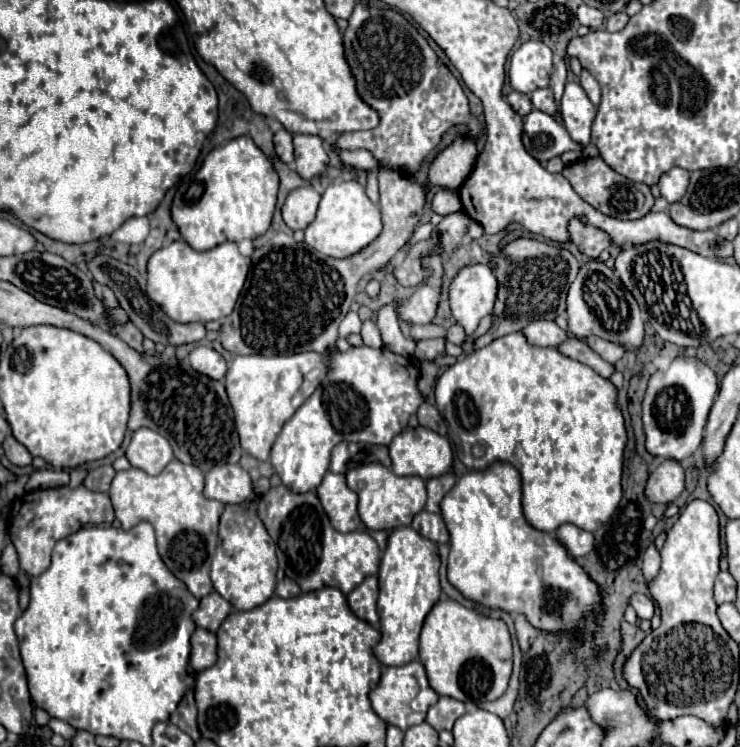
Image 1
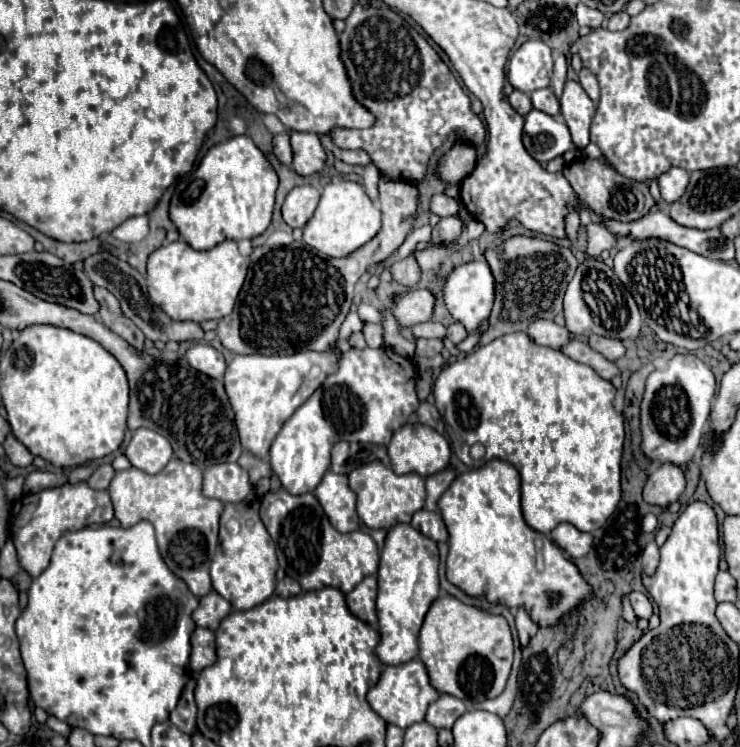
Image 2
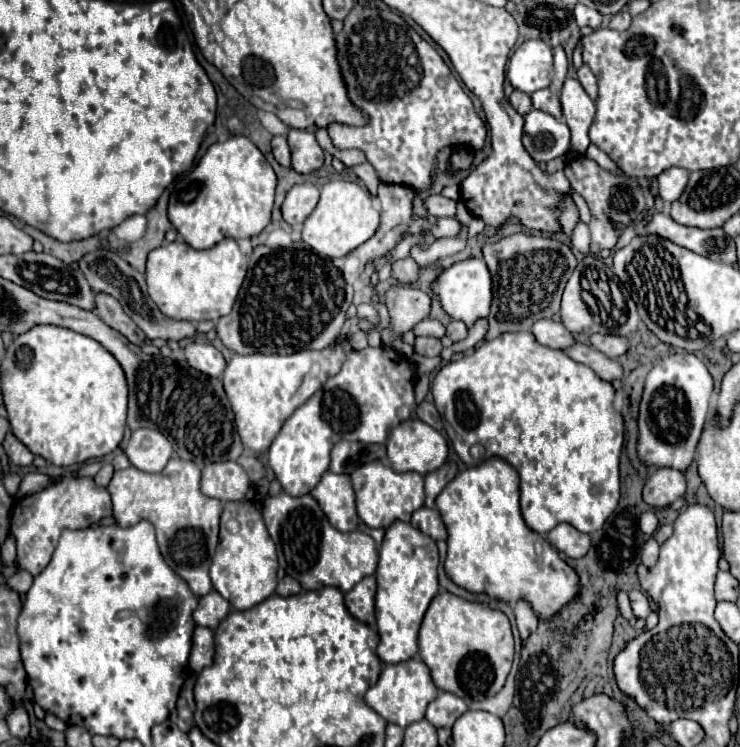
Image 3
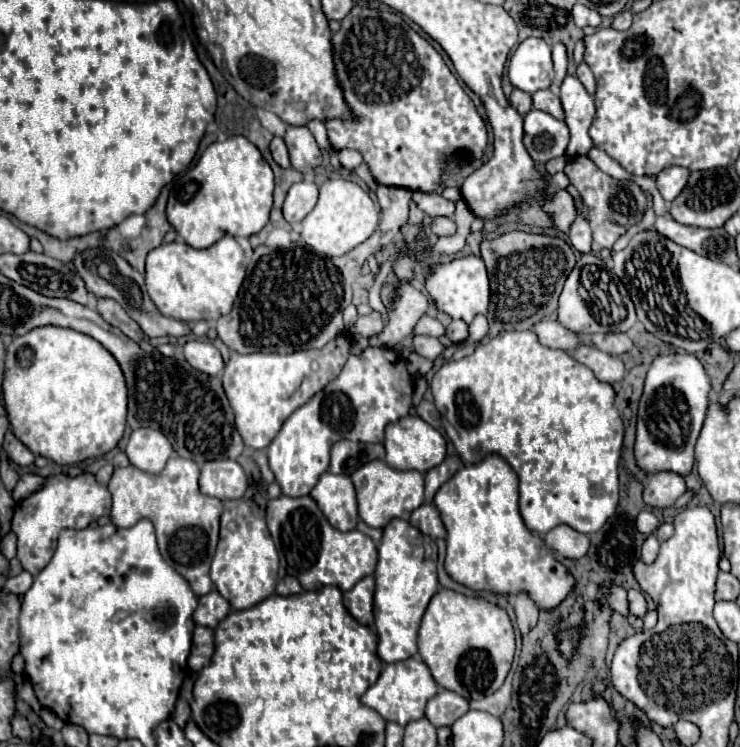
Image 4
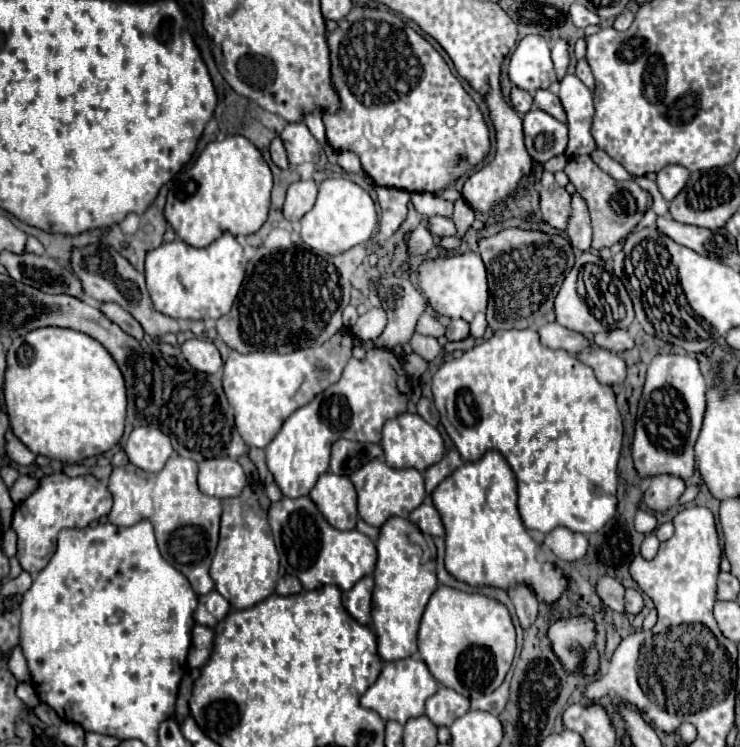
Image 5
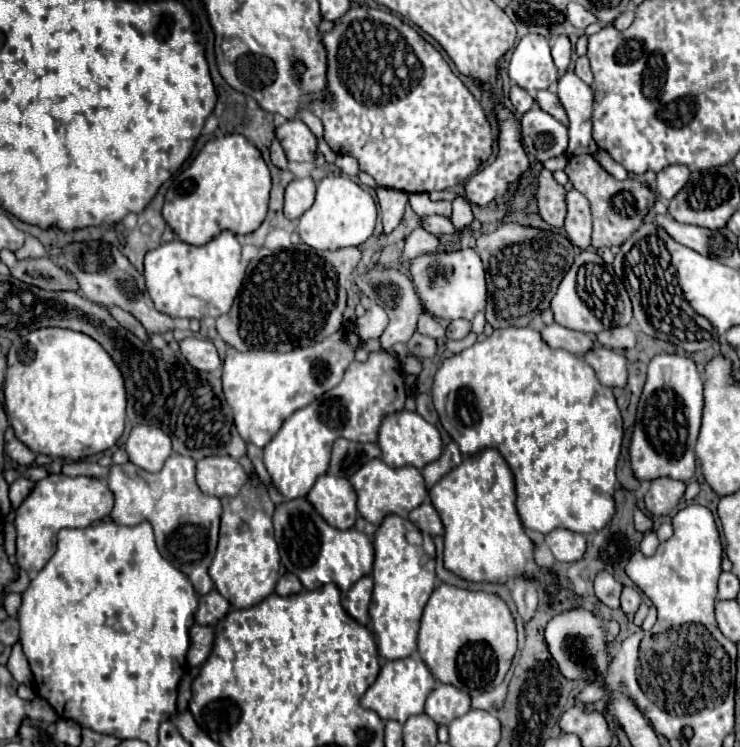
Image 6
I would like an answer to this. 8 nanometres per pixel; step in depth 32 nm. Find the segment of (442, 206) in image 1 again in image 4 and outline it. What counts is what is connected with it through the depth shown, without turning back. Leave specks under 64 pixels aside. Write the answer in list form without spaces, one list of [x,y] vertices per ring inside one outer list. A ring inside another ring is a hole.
[[[414,192],[414,200],[418,202],[418,206],[428,214],[428,216],[452,216],[454,214],[454,204],[446,198],[442,198],[440,194],[436,192],[430,192],[430,194],[420,194],[420,192]]]

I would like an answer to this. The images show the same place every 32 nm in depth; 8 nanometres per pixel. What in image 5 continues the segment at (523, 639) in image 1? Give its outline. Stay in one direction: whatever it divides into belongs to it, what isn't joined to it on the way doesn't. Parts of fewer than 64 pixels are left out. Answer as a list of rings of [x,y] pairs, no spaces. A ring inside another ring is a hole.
[[[516,586],[510,592],[510,600],[512,600],[514,608],[516,608],[522,630],[528,630],[534,624],[536,616],[538,616],[538,600],[536,600],[534,592],[530,588],[526,588],[526,586]]]

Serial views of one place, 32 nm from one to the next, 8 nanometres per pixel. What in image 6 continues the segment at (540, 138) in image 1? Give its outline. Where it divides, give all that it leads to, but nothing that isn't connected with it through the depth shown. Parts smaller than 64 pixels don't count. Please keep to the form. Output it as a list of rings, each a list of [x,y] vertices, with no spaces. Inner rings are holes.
[[[538,106],[522,116],[522,136],[528,154],[540,162],[560,156],[568,148],[568,128]]]

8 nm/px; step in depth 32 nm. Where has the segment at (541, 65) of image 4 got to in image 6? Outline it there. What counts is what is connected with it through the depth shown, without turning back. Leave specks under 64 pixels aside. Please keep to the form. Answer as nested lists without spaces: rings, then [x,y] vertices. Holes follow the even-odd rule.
[[[536,34],[524,36],[512,52],[508,72],[514,84],[532,94],[554,84],[558,74],[550,56],[550,42]]]

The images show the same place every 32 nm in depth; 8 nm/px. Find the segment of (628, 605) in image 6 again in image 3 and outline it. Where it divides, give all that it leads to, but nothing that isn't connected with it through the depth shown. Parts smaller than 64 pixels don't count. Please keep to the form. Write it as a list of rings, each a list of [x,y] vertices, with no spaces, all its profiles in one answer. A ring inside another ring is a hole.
[[[632,590],[628,596],[630,596],[630,604],[632,604],[632,610],[634,610],[634,616],[636,616],[636,618],[648,618],[648,614],[650,614],[652,610],[650,610],[650,602],[648,602],[648,598],[644,596],[644,592]]]

